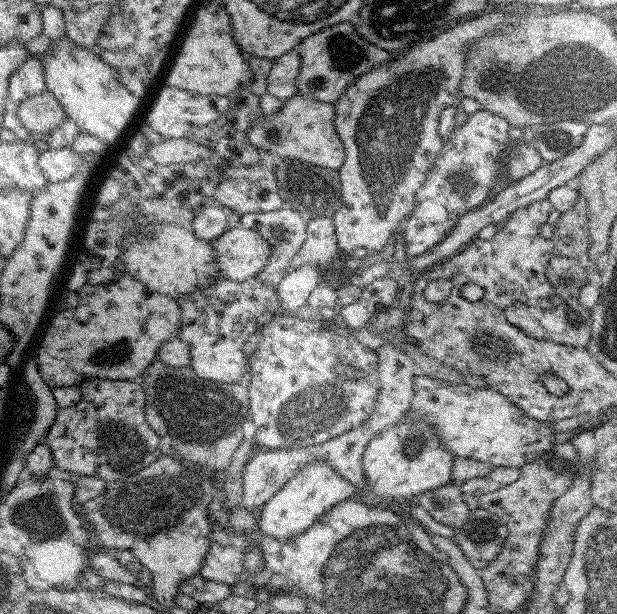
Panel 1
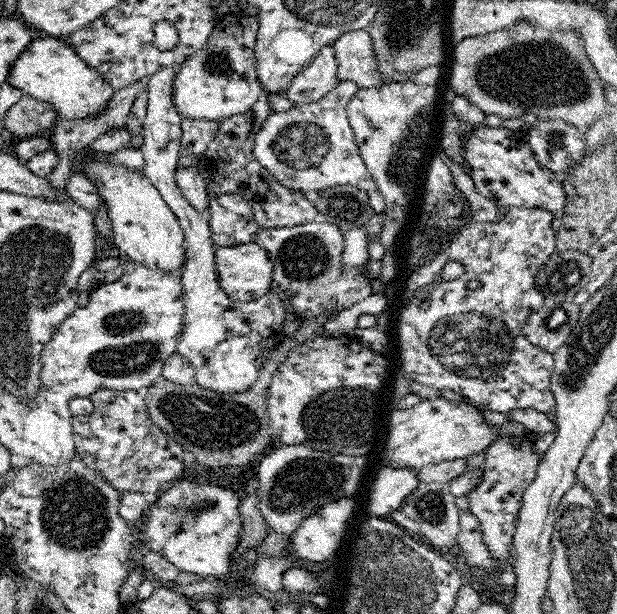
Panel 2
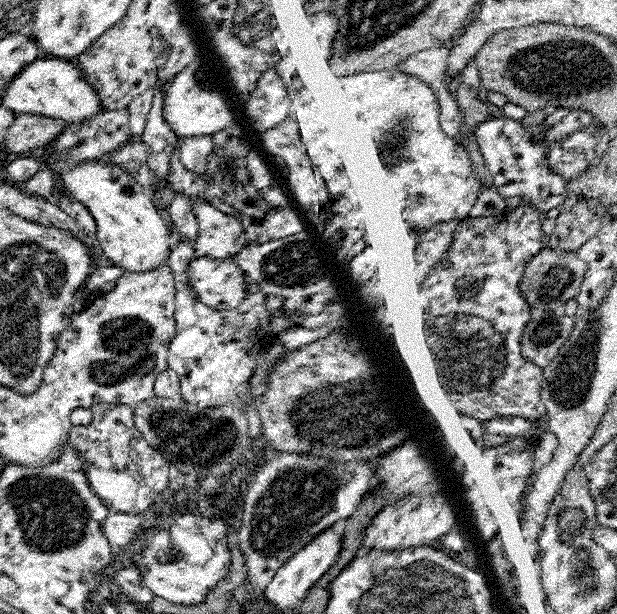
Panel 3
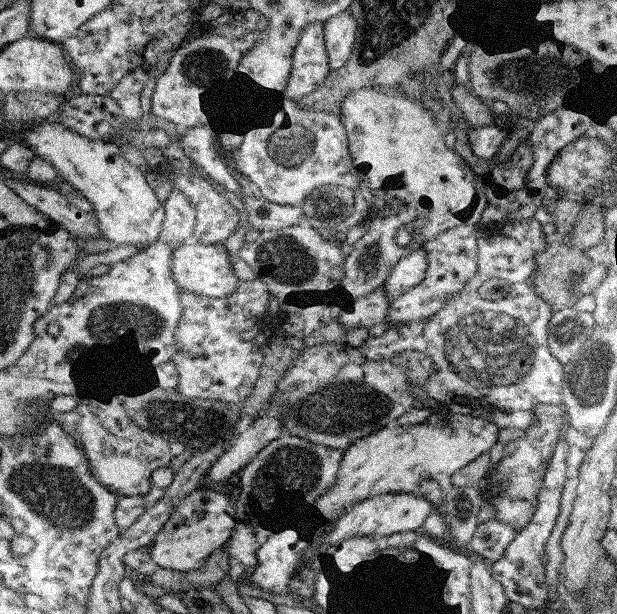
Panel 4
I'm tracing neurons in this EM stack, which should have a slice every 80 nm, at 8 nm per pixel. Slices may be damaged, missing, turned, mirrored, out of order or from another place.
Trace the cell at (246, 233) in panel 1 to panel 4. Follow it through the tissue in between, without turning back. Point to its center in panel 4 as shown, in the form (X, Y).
(202, 269)

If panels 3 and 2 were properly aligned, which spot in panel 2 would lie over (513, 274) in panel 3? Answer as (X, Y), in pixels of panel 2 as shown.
(520, 272)

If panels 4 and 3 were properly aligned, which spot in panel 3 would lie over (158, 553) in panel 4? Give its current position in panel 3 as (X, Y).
(149, 579)

